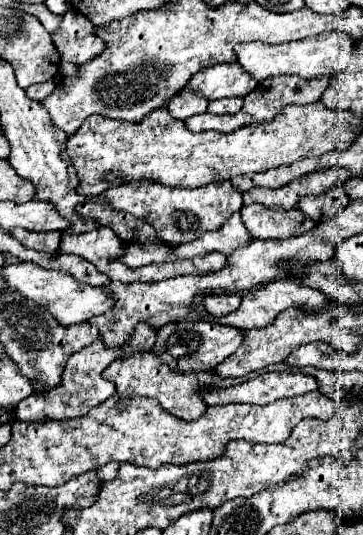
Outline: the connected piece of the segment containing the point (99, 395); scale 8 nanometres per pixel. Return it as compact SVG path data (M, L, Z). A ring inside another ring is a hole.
M140 322L134 330L134 338L124 346L124 348L104 348L102 340L98 338L96 342L92 342L90 346L82 348L80 352L72 354L64 374L62 374L62 384L54 390L50 390L48 394L32 394L28 398L24 398L18 406L16 406L16 418L24 420L24 422L36 422L41 418L52 418L52 420L66 420L66 418L80 418L84 414L88 414L88 410L100 406L102 402L106 402L108 398L112 398L112 394L116 392L116 386L112 386L112 382L108 382L102 372L116 360L116 358L124 358L128 354L134 354L136 350L150 350L150 328L148 324Z

